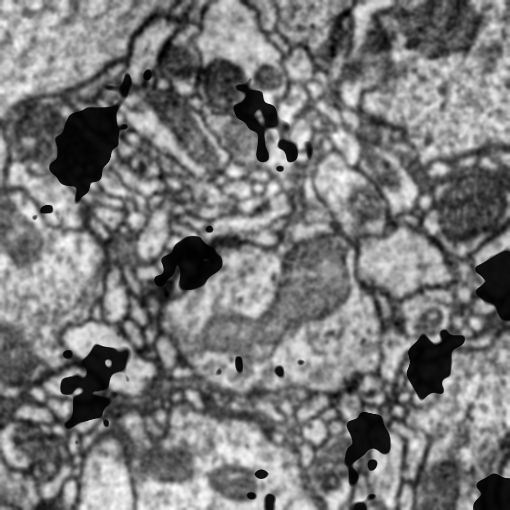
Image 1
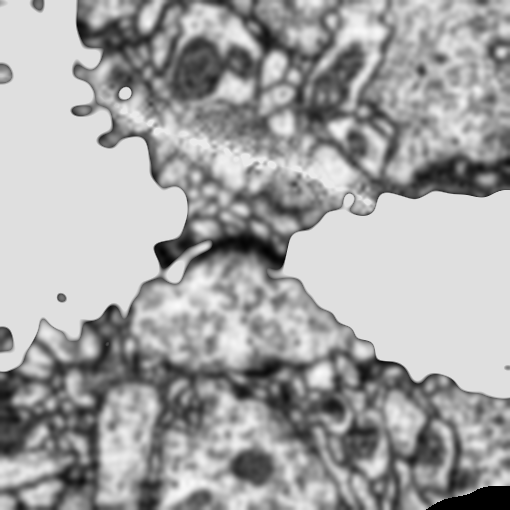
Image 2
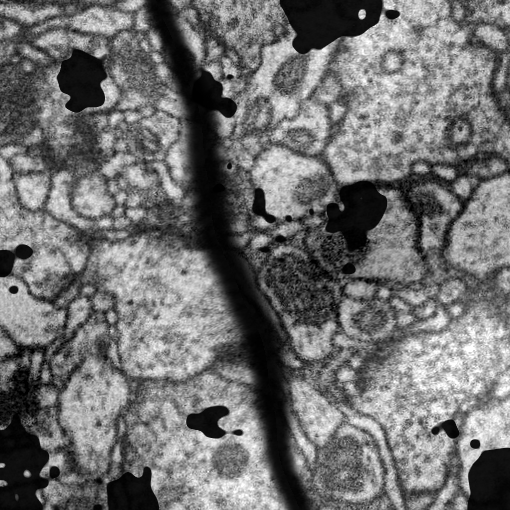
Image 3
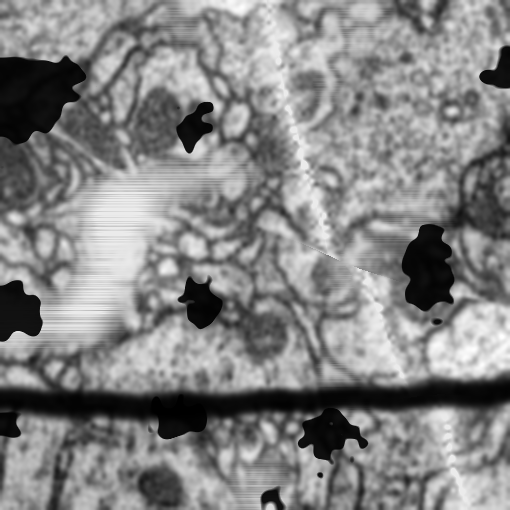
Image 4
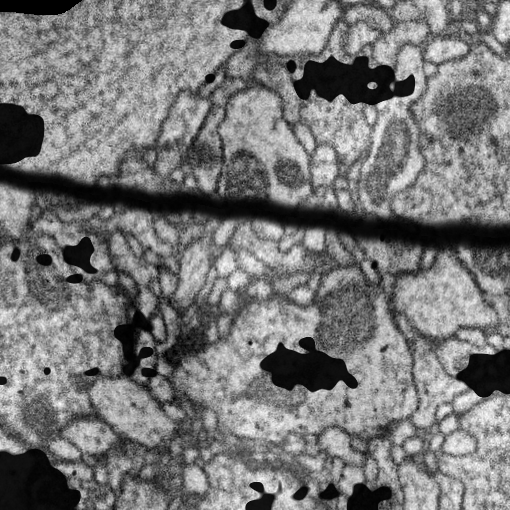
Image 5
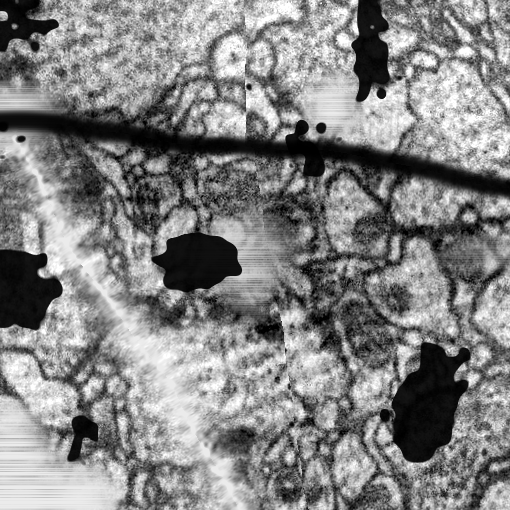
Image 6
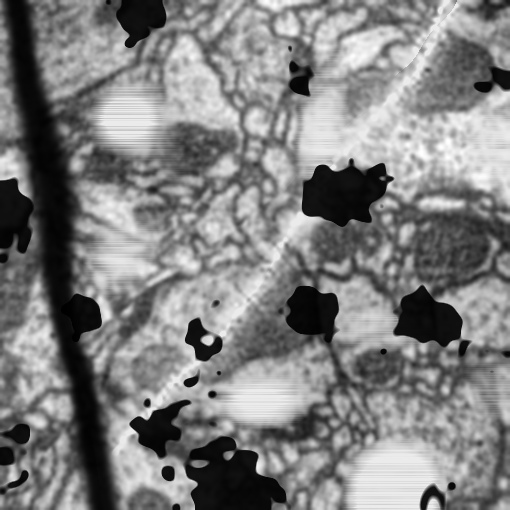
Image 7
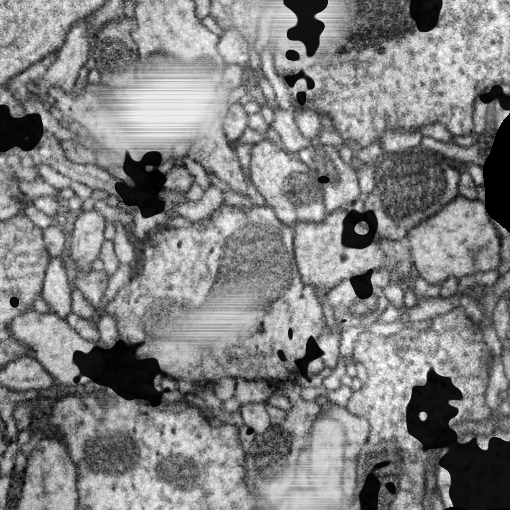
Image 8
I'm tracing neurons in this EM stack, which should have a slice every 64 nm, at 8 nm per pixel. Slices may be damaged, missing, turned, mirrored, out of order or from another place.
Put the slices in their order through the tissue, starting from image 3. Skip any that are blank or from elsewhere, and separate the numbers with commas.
3, 6, 2, 4, 5, 1, 8, 7

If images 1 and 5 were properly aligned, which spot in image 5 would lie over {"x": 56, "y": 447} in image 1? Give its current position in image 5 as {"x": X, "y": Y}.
{"x": 90, "y": 505}

